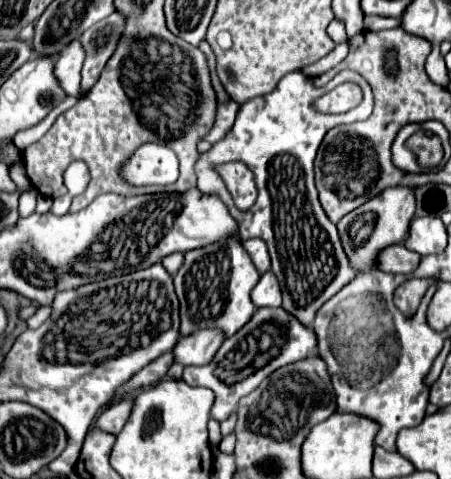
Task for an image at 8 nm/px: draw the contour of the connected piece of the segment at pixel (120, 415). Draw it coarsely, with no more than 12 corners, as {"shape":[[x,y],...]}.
{"shape":[[132,400],[108,406],[94,426],[108,434],[118,434],[128,420]]}

